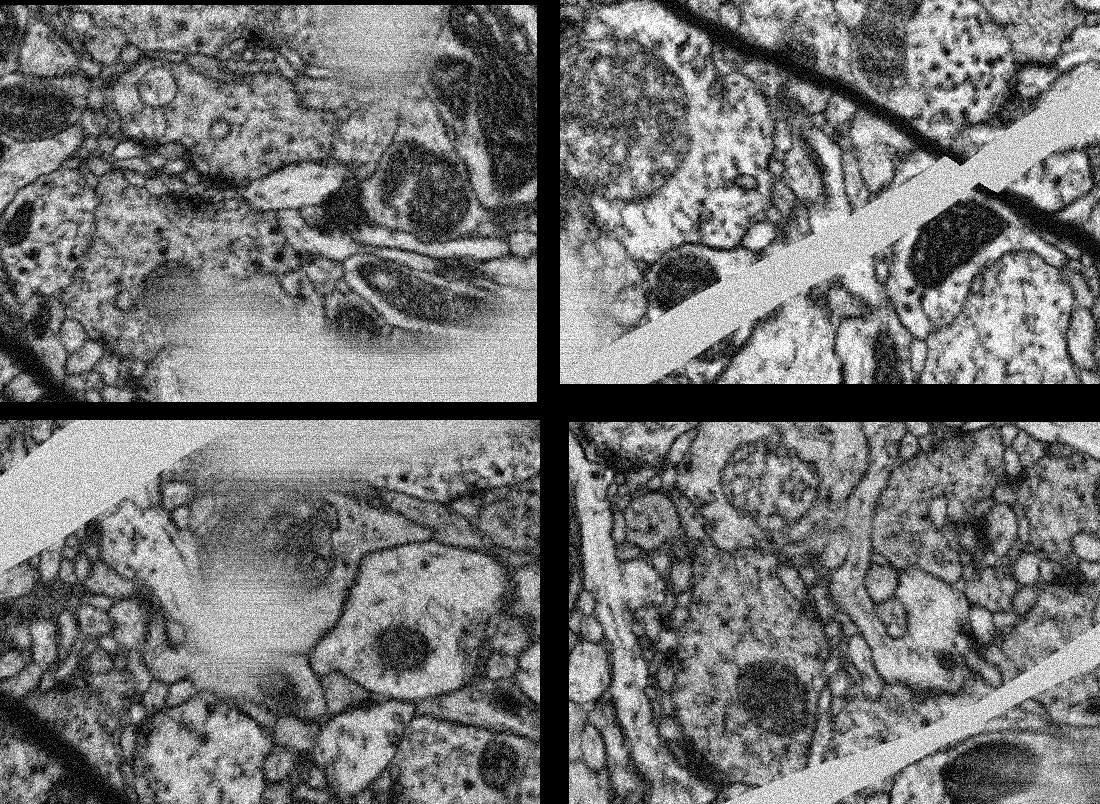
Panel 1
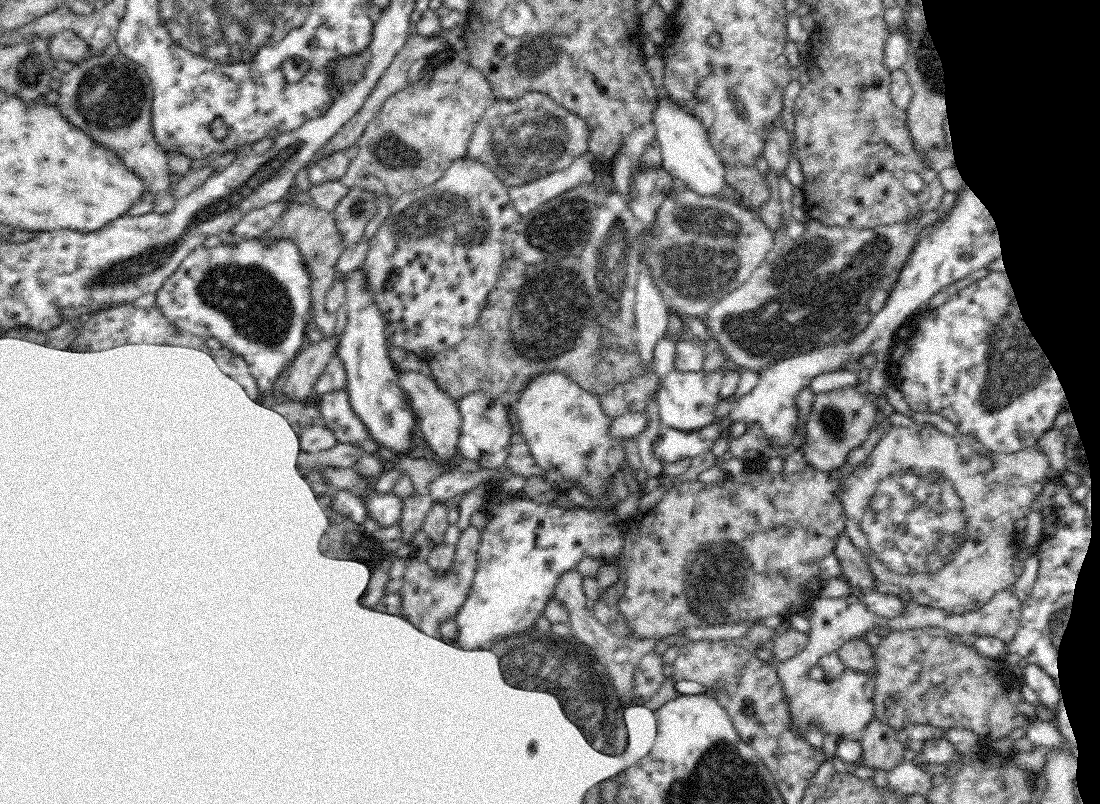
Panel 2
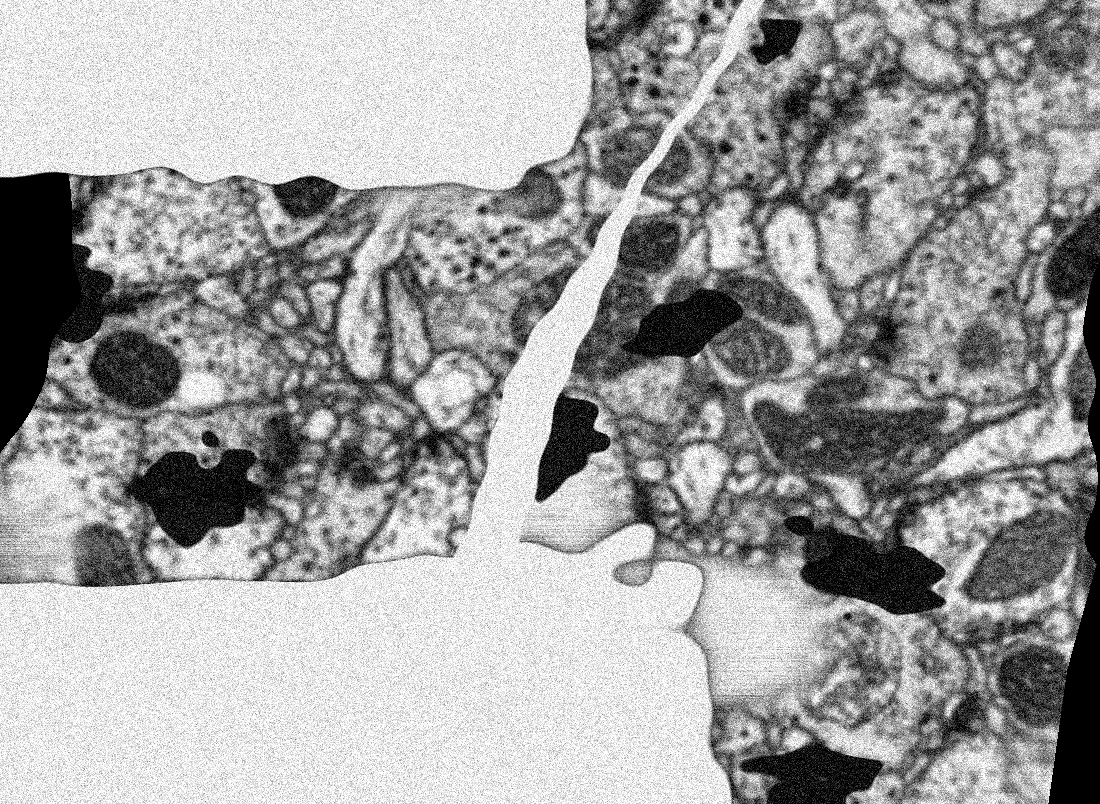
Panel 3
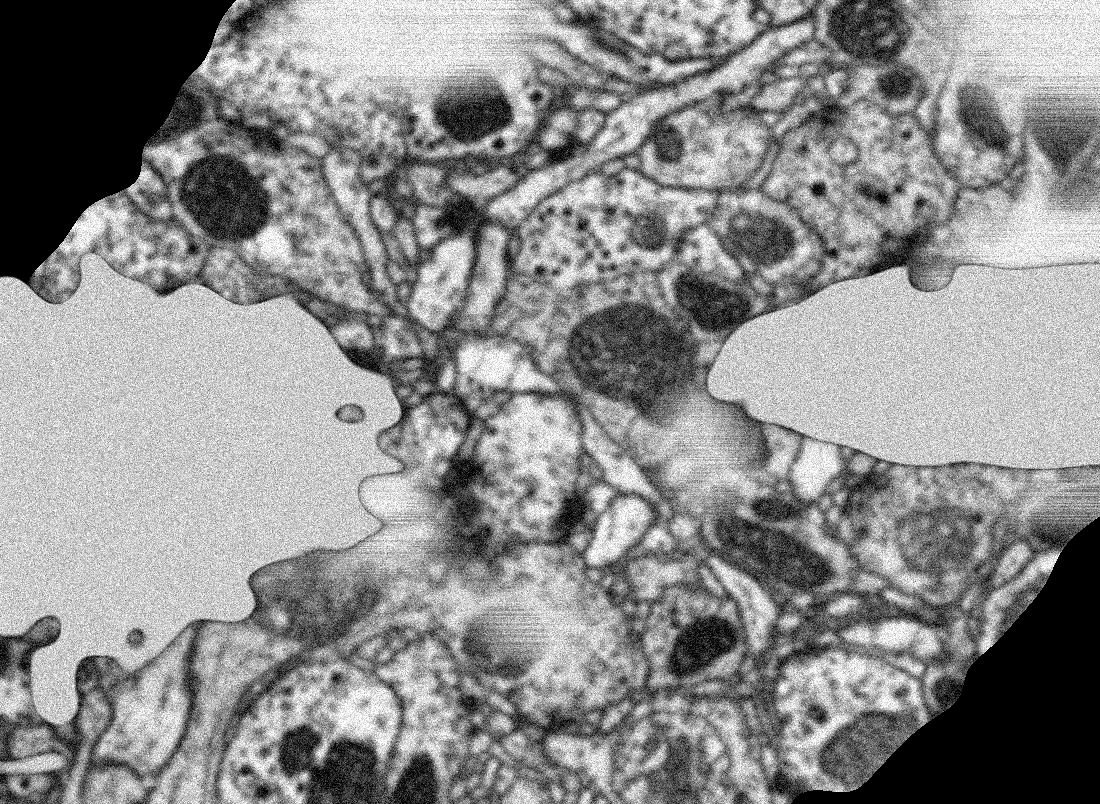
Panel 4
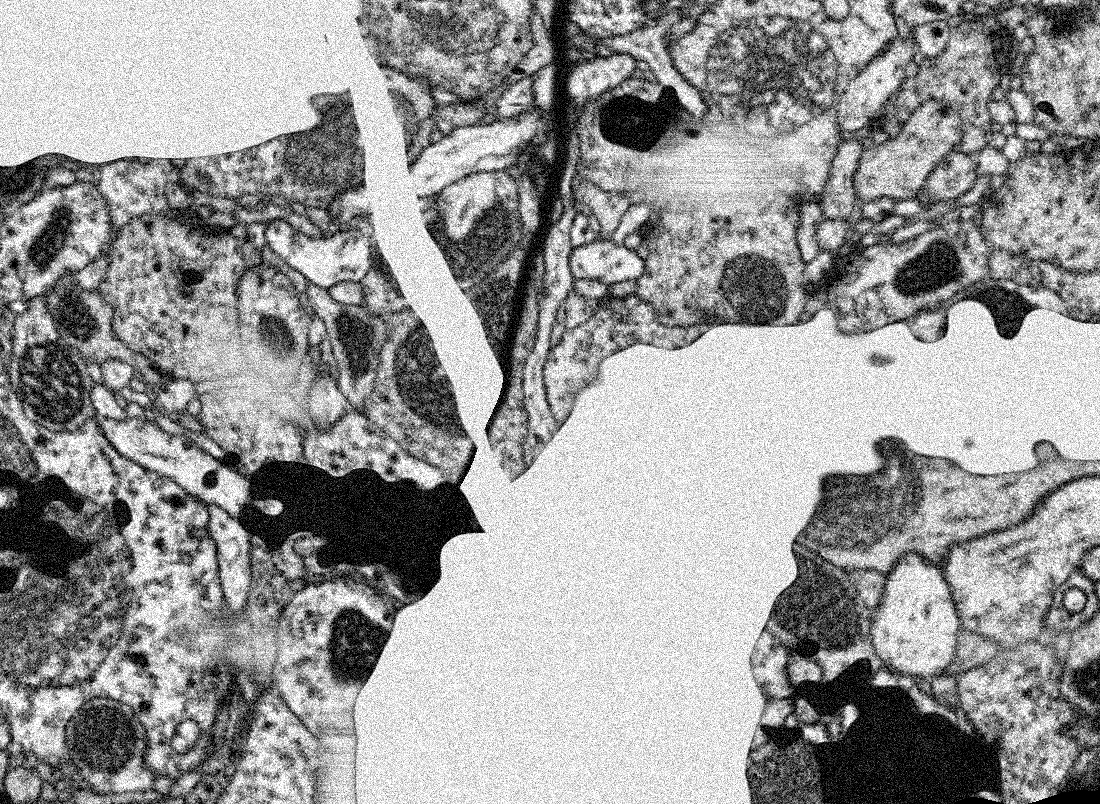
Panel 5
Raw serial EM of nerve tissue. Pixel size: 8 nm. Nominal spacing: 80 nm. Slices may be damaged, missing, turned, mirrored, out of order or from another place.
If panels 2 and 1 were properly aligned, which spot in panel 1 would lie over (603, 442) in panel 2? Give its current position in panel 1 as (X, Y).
(601, 765)

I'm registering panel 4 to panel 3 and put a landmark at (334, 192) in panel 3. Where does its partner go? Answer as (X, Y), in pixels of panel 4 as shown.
(480, 135)

